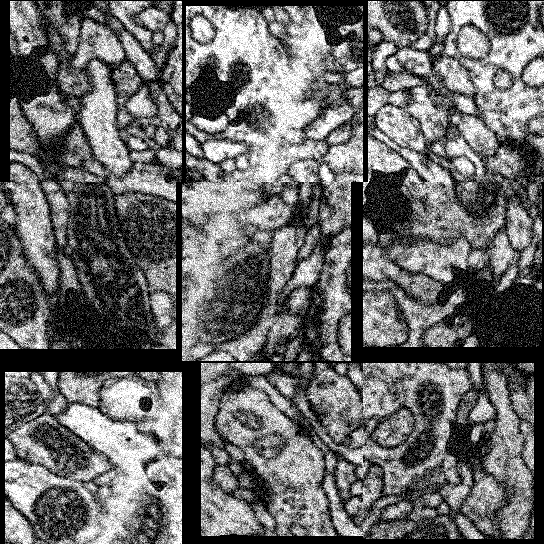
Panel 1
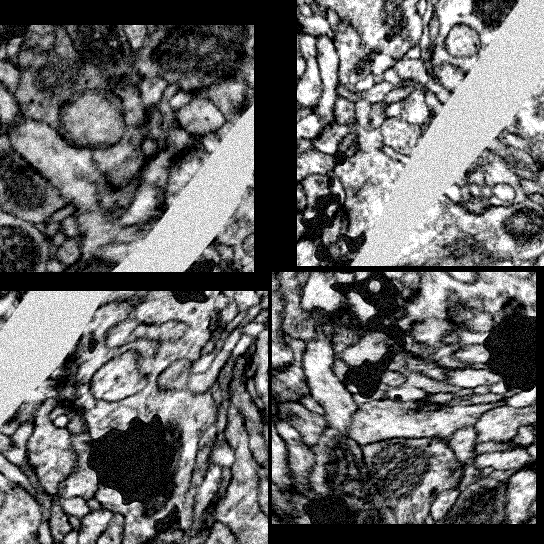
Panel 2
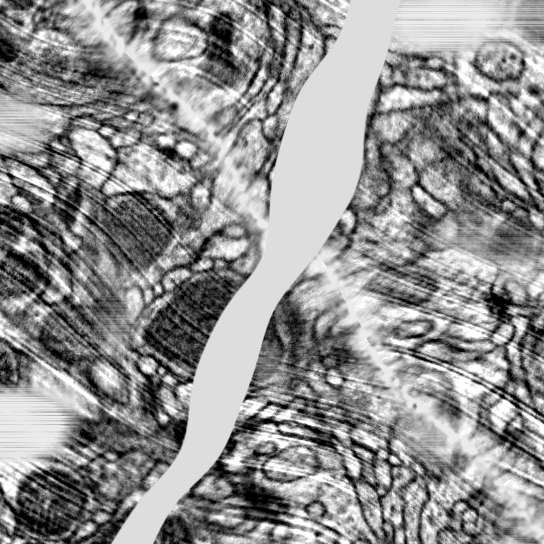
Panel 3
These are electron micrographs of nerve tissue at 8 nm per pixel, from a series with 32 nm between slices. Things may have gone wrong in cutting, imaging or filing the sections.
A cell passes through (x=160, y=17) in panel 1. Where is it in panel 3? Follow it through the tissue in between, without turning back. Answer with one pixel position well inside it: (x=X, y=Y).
(x=125, y=12)

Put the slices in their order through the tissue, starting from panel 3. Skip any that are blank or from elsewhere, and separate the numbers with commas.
3, 2, 1

